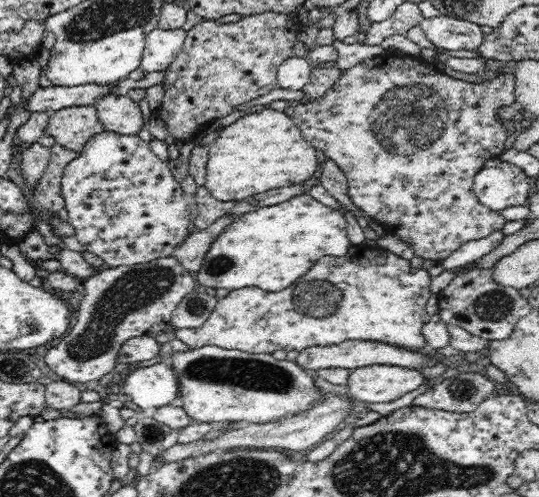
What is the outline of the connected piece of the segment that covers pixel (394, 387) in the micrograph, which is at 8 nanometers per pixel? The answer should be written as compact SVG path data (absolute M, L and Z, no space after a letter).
M392 365L360 367L350 370L348 393L359 403L387 403L415 391L424 380L419 369Z

